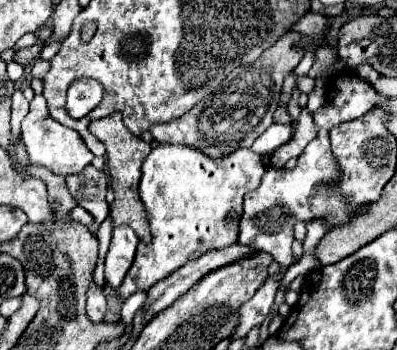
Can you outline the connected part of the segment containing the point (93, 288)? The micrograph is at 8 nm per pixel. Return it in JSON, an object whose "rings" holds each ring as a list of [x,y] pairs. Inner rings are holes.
{"rings":[[[91,281],[89,285],[89,291],[87,291],[87,315],[91,321],[99,323],[103,321],[103,315],[105,315],[105,295],[103,295],[103,287],[97,285],[95,281]]]}

